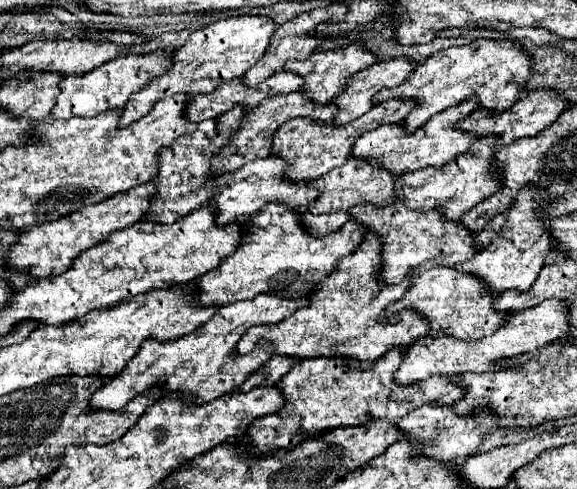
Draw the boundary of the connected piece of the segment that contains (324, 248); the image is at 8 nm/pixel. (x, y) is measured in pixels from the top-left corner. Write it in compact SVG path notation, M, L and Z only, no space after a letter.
M279 202L265 204L265 208L255 212L245 224L249 236L239 244L239 248L221 260L219 268L199 278L197 286L201 292L201 304L225 306L239 300L251 300L257 294L303 296L325 276L329 276L341 258L353 254L369 234L361 222L349 220L337 232L325 234L321 238L311 236L305 226L301 226L301 212Z

